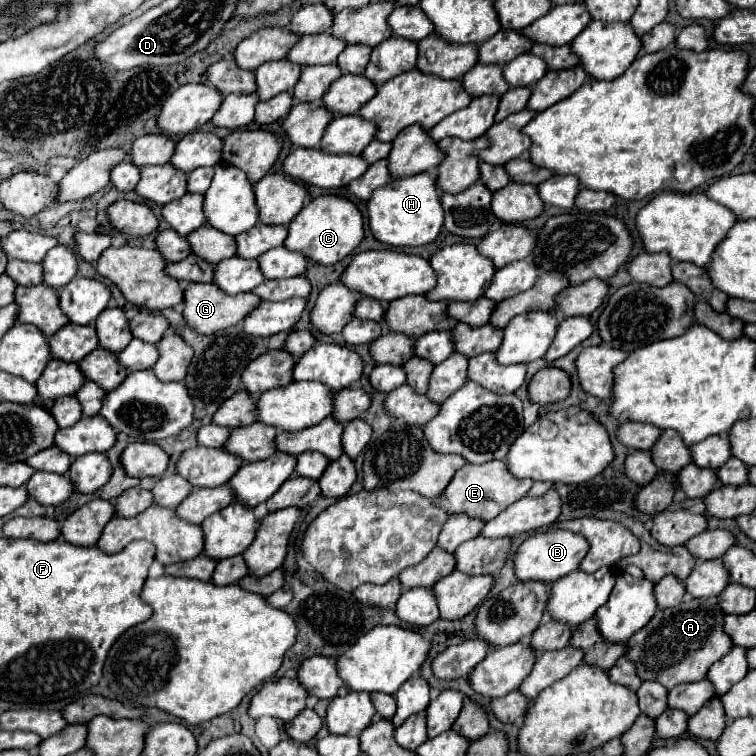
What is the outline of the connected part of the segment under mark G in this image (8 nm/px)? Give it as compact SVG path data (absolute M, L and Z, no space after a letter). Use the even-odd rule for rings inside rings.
M188 284L188 288L184 290L184 308L182 308L182 316L186 320L186 324L202 334L202 336L210 336L212 332L218 332L220 328L228 328L238 324L240 320L244 320L244 316L256 308L260 300L256 300L256 296L252 296L250 292L244 292L240 296L224 296L224 292L220 292L216 288L216 284Z

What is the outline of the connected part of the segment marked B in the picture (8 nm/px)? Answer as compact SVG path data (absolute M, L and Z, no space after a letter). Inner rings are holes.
M536 532L532 534L528 540L524 540L516 554L514 554L514 574L520 582L528 582L528 580L536 580L536 582L544 582L544 584L552 584L558 578L574 572L580 564L580 560L586 556L588 552L588 544L582 536L576 536L574 532Z

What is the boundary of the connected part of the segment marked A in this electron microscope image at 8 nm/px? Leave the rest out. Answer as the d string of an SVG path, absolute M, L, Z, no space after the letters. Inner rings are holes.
M686 598L680 606L658 610L652 620L626 642L628 650L624 656L636 666L640 680L658 680L666 690L678 684L698 682L706 676L708 668L732 648L732 642L722 632L722 618L724 612L720 612L716 598Z

